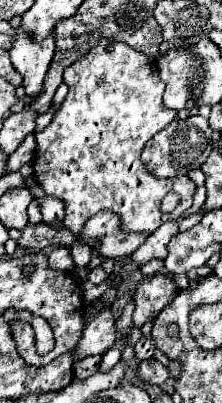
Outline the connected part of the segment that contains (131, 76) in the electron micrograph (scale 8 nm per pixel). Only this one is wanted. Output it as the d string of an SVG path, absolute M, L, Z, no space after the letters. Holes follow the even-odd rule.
M102 39L94 51L88 51L82 55L82 59L78 59L78 63L66 67L64 83L68 85L68 95L52 123L36 133L38 149L34 159L34 177L38 185L46 191L46 195L66 203L64 227L80 233L86 219L104 209L120 215L122 229L136 233L152 233L162 223L178 219L192 205L196 185L186 175L180 179L158 179L150 175L140 161L140 151L146 141L154 133L162 131L178 115L174 109L166 109L162 105L164 83L156 71L154 59L134 51L132 47L126 47L126 43L106 43L106 39ZM170 191L180 195L180 203L172 213L162 213L160 203Z

